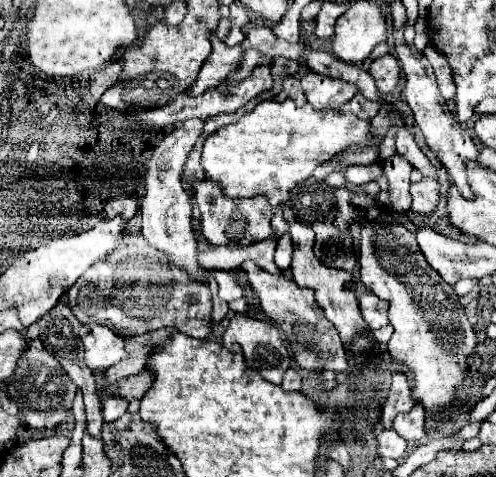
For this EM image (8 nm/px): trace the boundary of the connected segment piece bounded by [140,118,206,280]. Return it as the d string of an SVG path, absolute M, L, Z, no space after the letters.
M194 118L186 120L182 126L174 128L172 132L164 134L158 146L152 148L148 168L144 174L144 196L140 200L142 206L142 234L144 238L170 256L174 264L186 268L196 280L206 280L204 272L196 266L196 234L192 230L192 206L190 206L190 194L182 186L182 168L188 160L188 154L192 152L196 140L202 136L206 120Z

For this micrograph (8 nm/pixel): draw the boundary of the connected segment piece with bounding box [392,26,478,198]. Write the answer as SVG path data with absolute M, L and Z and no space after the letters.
M406 26L394 30L394 52L396 52L396 58L400 62L400 68L404 72L404 78L406 78L406 86L404 86L404 94L406 94L406 102L408 106L412 108L414 112L414 118L416 118L416 124L420 126L422 134L426 136L426 142L430 146L430 150L436 154L438 162L442 166L446 166L448 174L450 174L450 180L458 186L458 190L462 192L464 198L470 198L472 192L470 192L470 186L466 182L466 162L468 160L476 160L478 158L478 150L476 150L476 144L472 142L472 136L470 132L460 126L454 118L454 114L446 108L446 102L442 98L442 94L438 92L438 86L436 86L436 76L434 76L434 70L430 66L430 62L426 58L422 58L420 52L416 52L414 46L410 46L406 40L404 40L404 30Z

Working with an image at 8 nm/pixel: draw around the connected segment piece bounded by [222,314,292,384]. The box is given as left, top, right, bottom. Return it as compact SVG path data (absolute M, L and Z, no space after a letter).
M236 314L224 336L224 346L230 348L232 344L238 344L244 352L244 358L246 358L246 364L250 368L254 368L256 372L260 372L260 376L272 384L282 384L282 378L284 378L284 372L290 368L290 352L288 352L288 344L286 340L282 338L280 330L276 324L270 324L270 322L264 322L264 320L258 320L258 318L250 318L250 316L242 316L242 314Z

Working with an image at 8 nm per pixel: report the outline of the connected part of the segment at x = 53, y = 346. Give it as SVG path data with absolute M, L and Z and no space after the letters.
M70 316L70 318L42 318L38 322L38 330L40 330L40 340L44 344L44 348L62 364L62 368L66 370L66 374L72 378L72 382L84 392L84 404L86 404L86 418L88 418L88 428L86 432L94 438L100 438L100 430L102 430L102 408L98 402L98 390L96 390L96 376L90 372L90 368L86 368L84 364L84 352L82 352L82 342L78 336L80 330L80 322Z

